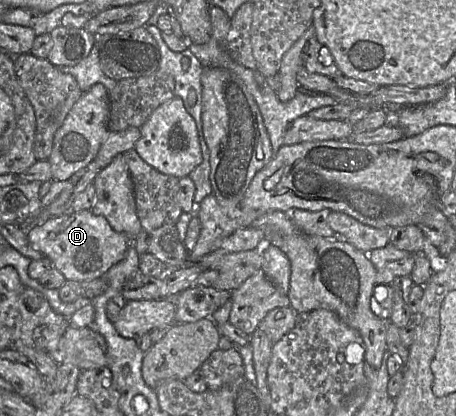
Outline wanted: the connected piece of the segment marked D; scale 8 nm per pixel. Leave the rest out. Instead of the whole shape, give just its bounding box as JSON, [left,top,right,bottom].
[27,210,133,281]

